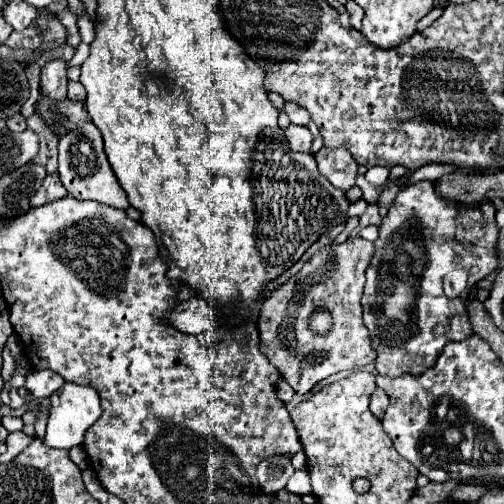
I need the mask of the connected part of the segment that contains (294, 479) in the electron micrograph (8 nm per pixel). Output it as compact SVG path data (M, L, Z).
M297 470L297 472L289 478L285 490L293 492L293 494L301 494L301 496L307 494L307 492L311 492L311 482L309 482L307 470Z

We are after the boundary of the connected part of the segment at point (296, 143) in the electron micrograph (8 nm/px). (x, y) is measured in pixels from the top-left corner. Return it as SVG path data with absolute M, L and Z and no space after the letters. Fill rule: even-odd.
M291 124L291 126L285 130L285 138L287 138L287 144L291 146L293 152L311 152L313 136L311 136L309 128Z

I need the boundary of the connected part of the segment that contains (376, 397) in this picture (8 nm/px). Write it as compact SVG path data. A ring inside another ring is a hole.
M375 388L375 392L371 394L371 412L375 414L375 416L383 416L383 412L385 412L385 408L387 408L387 404L389 404L389 396L385 394L385 390L381 390L381 388Z

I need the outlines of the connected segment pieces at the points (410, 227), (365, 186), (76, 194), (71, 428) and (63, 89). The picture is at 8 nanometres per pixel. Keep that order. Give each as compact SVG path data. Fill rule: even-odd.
M417 182L417 184L411 184L411 186L405 186L397 198L393 200L393 206L389 208L389 214L383 218L381 226L379 226L381 234L379 238L375 240L375 254L373 254L373 260L371 260L371 266L367 268L367 282L365 282L365 294L363 294L363 300L361 300L361 306L363 306L363 320L365 320L365 326L369 328L371 332L371 338L373 338L373 344L375 344L375 350L377 350L377 372L381 376L389 376L389 378L395 378L395 376L401 376L405 372L423 372L423 368L431 368L431 364L435 364L435 360L439 358L439 352L443 350L443 344L447 344L449 340L449 332L451 332L451 340L465 340L471 336L471 326L469 326L469 318L465 314L465 302L467 300L451 300L445 296L443 292L443 280L449 272L453 272L455 268L459 266L465 266L469 268L469 286L467 286L467 292L469 288L479 282L481 278L485 278L489 272L493 272L497 268L497 258L495 258L495 244L497 244L497 236L499 236L499 228L495 226L495 206L493 202L485 200L477 206L459 206L459 204L451 204L443 198L439 198L433 190L433 182ZM437 324L451 324L449 328L443 330L443 334L435 336L435 326Z
M361 174L357 176L357 186L363 190L363 198L365 198L367 202L377 202L377 198L379 198L379 188L373 186L373 184L369 184Z
M89 120L79 128L79 132L71 132L59 140L59 178L67 192L77 200L95 200L101 204L109 204L113 208L127 210L131 204L125 196L125 190L121 188L119 180L115 178L115 172L105 156L103 140L99 128Z
M65 382L59 390L51 394L51 412L47 420L47 434L43 436L43 442L51 448L63 448L69 450L83 442L85 430L101 416L101 404L99 394L93 386L81 386L73 382Z
M53 58L41 70L41 90L53 100L61 100L67 94L67 66L63 58Z

